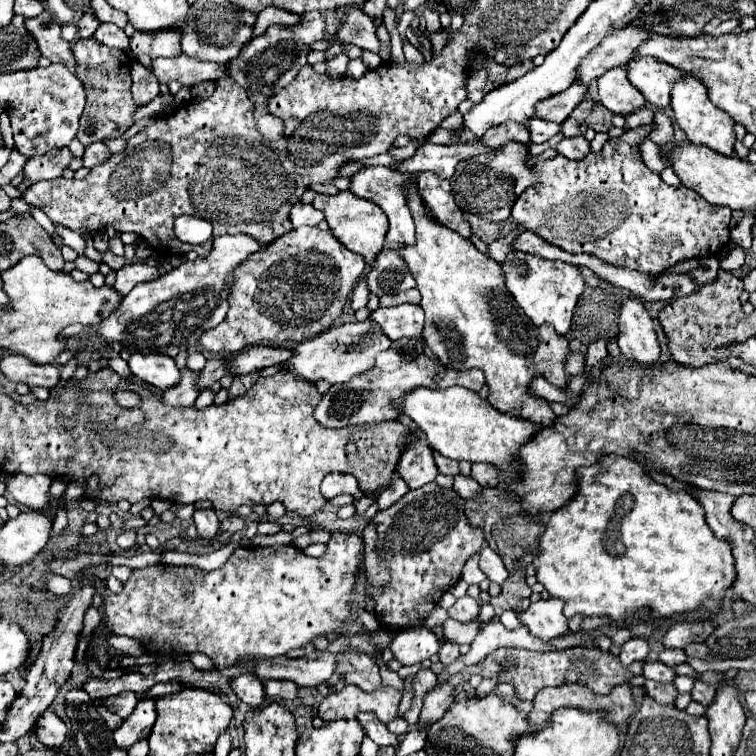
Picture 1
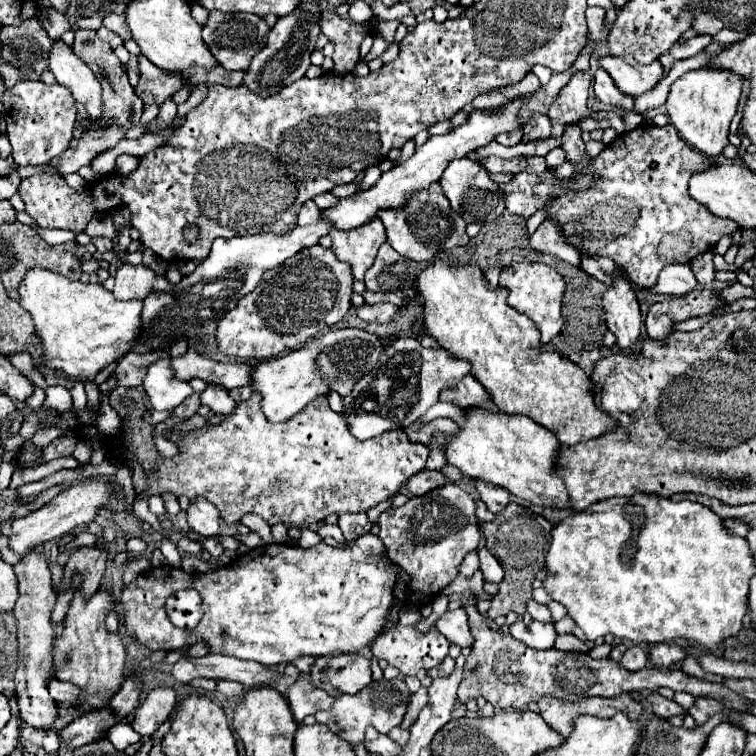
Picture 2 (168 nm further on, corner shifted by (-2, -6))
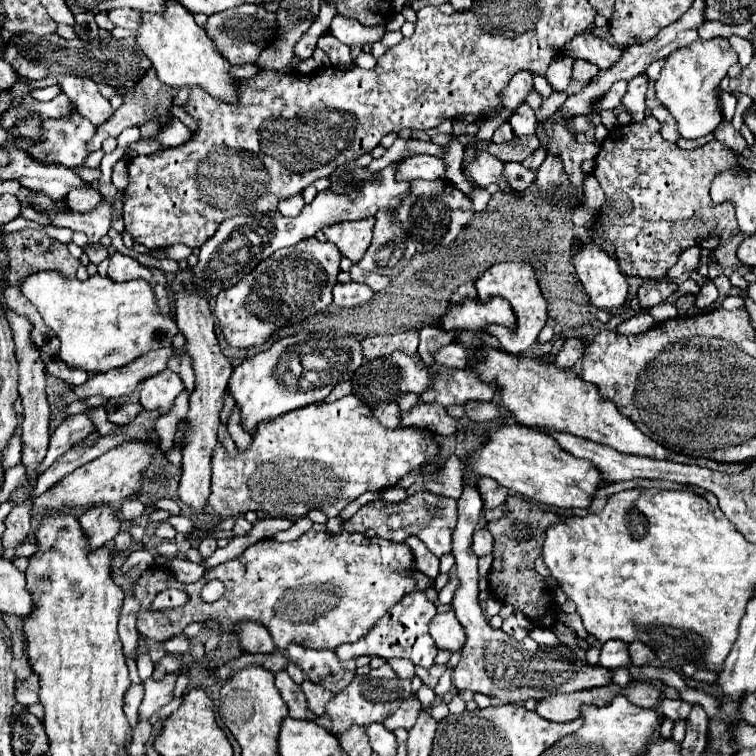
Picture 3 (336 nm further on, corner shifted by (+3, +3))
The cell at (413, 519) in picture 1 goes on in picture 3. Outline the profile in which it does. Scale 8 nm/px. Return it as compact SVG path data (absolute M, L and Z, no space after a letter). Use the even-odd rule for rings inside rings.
M421 490L399 504L385 504L385 502L365 504L353 518L343 522L343 530L365 532L373 528L379 538L387 538L393 542L403 542L407 536L417 536L435 556L443 556L451 552L451 534L455 530L455 524L457 524L457 500L435 496L427 490Z

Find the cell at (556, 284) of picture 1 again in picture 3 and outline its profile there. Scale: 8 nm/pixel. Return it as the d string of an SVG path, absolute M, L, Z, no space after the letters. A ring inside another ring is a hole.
M527 262L495 264L487 272L483 272L483 276L479 276L475 280L475 288L477 288L479 302L487 302L487 300L499 296L499 298L505 298L511 304L515 318L517 318L515 328L509 330L505 326L487 326L487 332L491 336L495 336L505 346L505 350L509 354L525 352L537 340L537 336L539 336L539 332L541 332L541 328L545 326L545 320L547 320L547 302L545 302L545 298L539 290L535 270Z

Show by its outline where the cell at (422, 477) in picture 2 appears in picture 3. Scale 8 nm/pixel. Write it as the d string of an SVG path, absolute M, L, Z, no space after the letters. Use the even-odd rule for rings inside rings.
M451 456L437 474L425 476L425 488L445 498L459 498L463 492L463 462Z

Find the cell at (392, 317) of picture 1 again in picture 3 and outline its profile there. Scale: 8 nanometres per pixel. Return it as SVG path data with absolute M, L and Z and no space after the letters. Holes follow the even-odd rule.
M347 282L347 284L335 284L335 290L333 290L333 302L337 306L359 306L367 300L371 300L373 296L373 290L367 286L367 284L355 284L355 282Z

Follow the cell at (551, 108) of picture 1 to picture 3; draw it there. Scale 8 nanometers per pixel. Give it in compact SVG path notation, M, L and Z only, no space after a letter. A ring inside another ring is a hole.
M559 56L559 58L555 58L555 62L551 62L545 78L553 86L553 90L563 92L569 86L569 82L571 82L571 66L573 66L573 60L569 56Z

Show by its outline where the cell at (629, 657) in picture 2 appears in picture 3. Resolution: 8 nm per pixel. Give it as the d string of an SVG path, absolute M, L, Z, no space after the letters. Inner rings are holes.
M607 640L601 646L601 656L599 656L599 666L603 668L619 668L619 666L629 666L629 654L627 654L627 644L619 640Z

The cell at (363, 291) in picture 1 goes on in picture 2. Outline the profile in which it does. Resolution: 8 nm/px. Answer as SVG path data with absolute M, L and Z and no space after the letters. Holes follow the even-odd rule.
M378 217L364 223L364 227L348 231L336 231L336 227L332 227L330 237L332 237L332 251L340 261L352 265L354 279L358 281L364 279L364 273L368 271L368 267L372 267L376 259L376 251L386 241L384 225L380 223Z

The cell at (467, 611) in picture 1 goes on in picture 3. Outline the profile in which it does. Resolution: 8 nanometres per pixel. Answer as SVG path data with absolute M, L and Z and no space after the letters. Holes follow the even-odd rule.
M455 612L435 614L435 618L429 622L429 634L435 640L435 646L439 650L459 652L465 644L463 626L459 626L459 620L455 618Z

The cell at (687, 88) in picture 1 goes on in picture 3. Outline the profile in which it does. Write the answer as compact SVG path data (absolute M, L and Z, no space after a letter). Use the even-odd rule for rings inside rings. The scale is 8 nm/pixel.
M711 38L711 40L697 40L681 50L675 50L671 56L665 58L661 74L655 82L657 98L661 104L675 116L679 124L679 132L683 138L701 138L711 134L721 122L719 110L719 82L727 76L729 66L737 62L737 54L729 46L727 38Z

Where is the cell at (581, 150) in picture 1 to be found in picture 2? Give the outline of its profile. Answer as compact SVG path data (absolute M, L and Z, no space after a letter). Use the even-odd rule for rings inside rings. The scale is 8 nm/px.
M556 147L556 149L552 149L552 151L546 155L548 167L558 167L558 165L562 165L564 161L566 161L566 155L564 155L564 149L562 149L562 147Z

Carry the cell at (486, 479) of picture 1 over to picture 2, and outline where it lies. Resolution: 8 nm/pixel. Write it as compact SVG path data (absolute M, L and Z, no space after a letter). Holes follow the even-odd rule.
M480 479L474 481L474 485L480 499L492 513L500 513L510 503L510 495L508 491L504 491L504 487L496 487L494 483L480 483Z

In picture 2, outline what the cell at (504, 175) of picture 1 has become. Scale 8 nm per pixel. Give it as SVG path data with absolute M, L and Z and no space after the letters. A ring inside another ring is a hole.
M456 159L452 161L444 175L440 177L440 185L444 189L444 195L450 199L452 209L466 221L466 223L478 223L484 225L486 221L496 221L504 209L506 209L506 199L504 199L504 191L498 189L496 181L492 179L492 175L482 167L480 161L472 161L472 159Z

